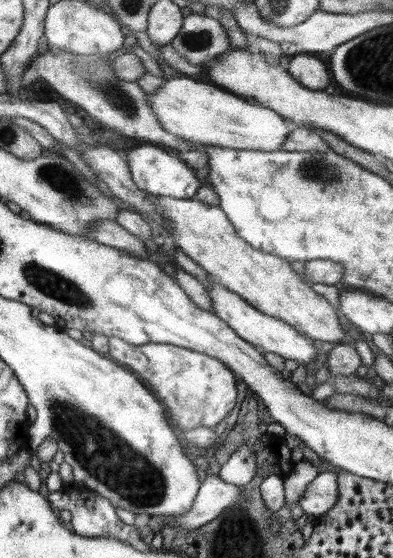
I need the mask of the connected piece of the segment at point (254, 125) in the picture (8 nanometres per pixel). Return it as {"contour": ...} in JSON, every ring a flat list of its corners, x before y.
{"contour":[[174,77,164,80,164,84,154,94,147,93,150,109,158,118,158,123,175,138,205,146,220,146,235,150,278,151,291,132,284,119,266,107,256,105,249,99,223,90,214,84,200,81,195,77]]}

